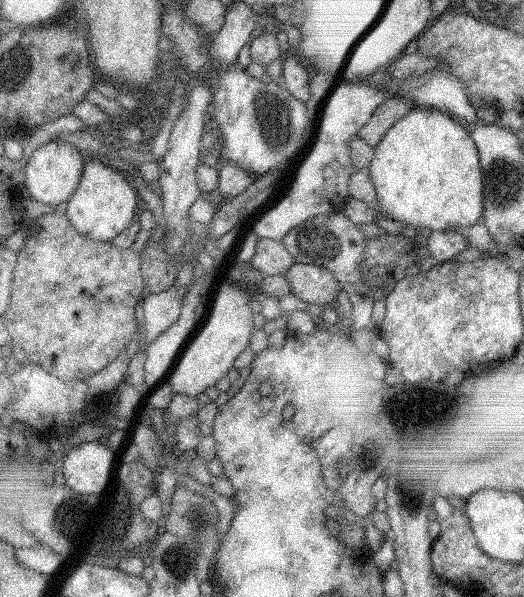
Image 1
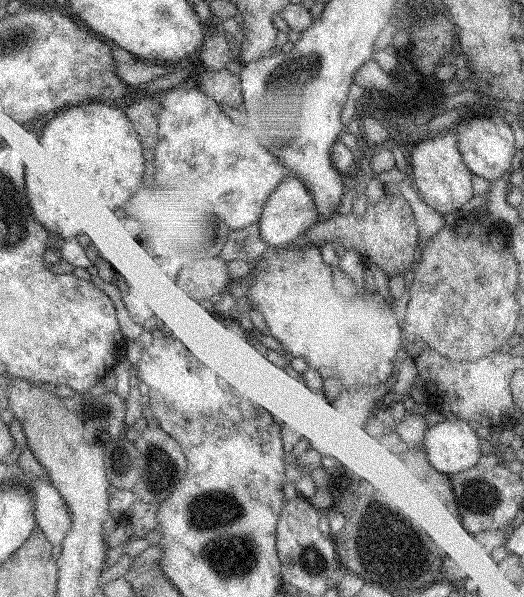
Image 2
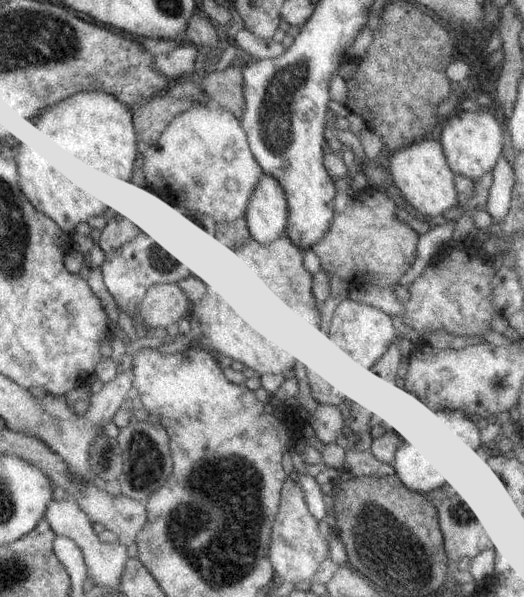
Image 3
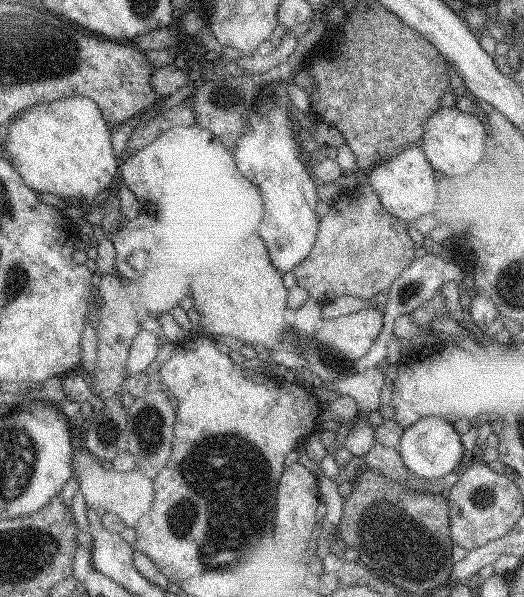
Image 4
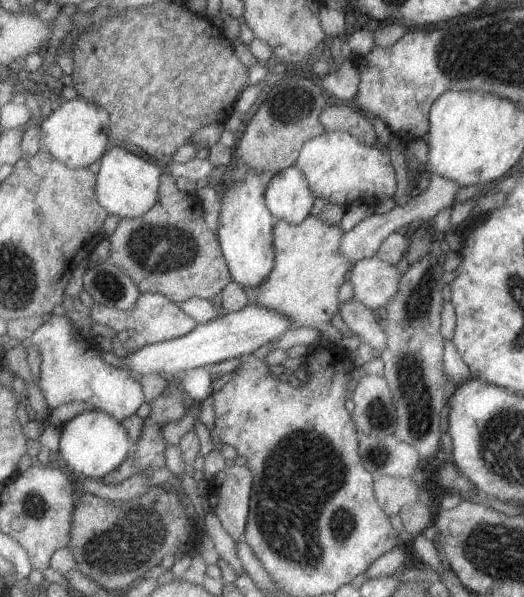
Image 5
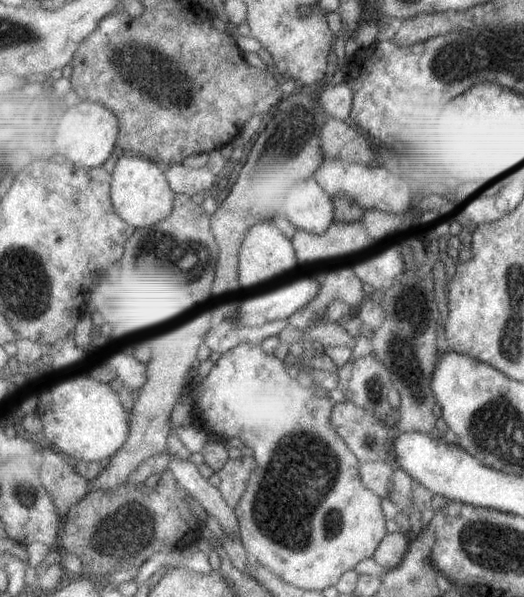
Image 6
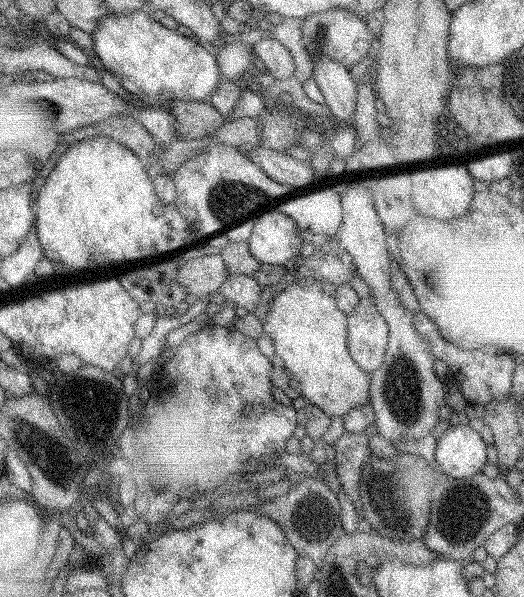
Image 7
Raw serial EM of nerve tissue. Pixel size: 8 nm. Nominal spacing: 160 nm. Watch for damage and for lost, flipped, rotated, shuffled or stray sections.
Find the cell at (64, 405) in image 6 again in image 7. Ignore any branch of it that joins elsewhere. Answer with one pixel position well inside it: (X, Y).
(459, 452)

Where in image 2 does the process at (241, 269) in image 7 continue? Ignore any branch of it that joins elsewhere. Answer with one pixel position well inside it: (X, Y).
(244, 244)

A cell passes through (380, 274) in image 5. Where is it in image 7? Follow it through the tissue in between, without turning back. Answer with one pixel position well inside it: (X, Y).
(200, 277)

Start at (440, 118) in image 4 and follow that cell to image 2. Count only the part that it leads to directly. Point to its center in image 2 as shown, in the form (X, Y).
(484, 144)

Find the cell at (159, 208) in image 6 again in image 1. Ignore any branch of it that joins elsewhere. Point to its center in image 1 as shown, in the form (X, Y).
(106, 203)

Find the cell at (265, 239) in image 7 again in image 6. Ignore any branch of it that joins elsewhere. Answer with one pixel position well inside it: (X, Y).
(308, 208)

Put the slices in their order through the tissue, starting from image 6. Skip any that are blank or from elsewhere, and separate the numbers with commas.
6, 5, 4, 3, 2, 1, 7

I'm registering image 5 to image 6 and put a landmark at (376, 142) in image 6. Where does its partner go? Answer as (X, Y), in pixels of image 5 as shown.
(370, 130)

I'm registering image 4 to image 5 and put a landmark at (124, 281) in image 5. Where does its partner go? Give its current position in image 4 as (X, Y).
(399, 281)

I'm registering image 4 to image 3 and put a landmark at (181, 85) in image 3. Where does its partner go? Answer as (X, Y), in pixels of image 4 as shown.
(165, 103)

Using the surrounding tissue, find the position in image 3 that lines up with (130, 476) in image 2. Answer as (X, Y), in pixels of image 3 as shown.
(127, 479)

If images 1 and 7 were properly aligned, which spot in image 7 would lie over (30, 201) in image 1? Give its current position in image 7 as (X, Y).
(501, 177)

